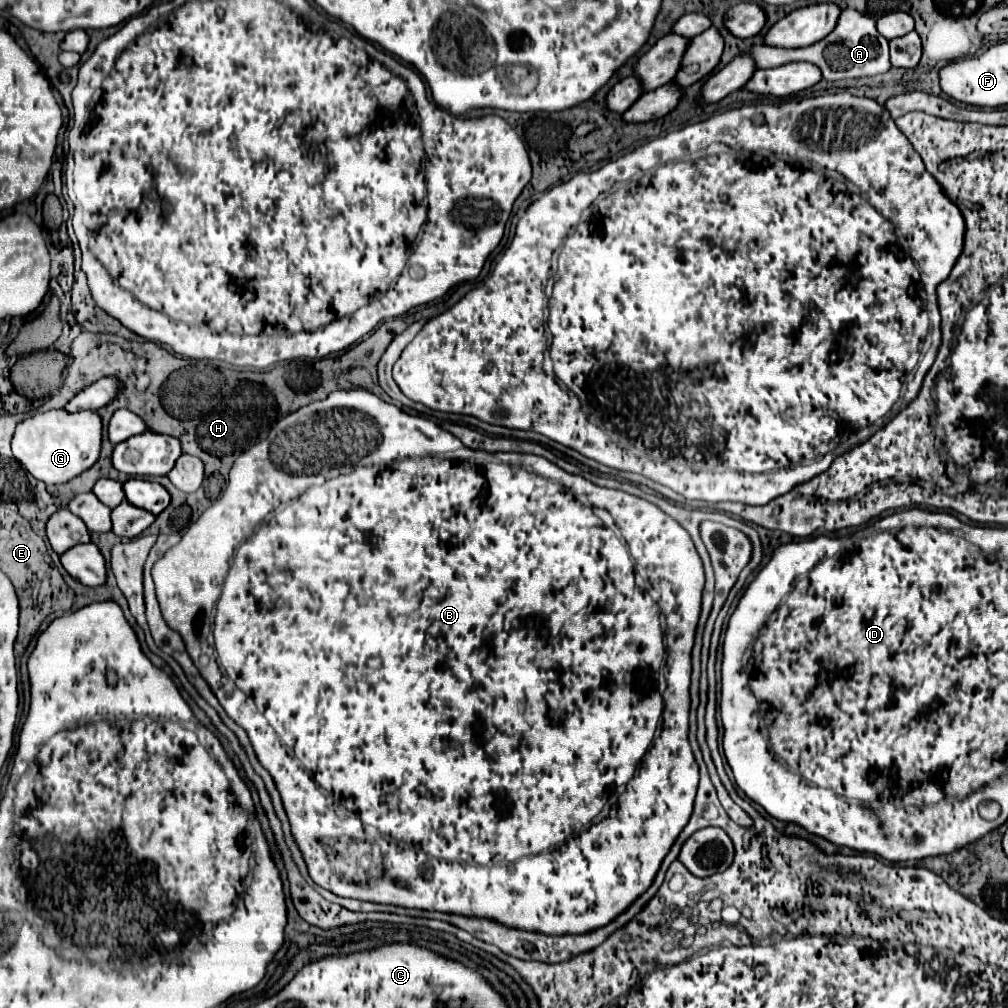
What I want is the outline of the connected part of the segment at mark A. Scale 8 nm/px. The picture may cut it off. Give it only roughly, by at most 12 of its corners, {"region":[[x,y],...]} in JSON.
{"region":[[841,12],[835,30],[805,48],[751,46],[759,68],[811,62],[825,80],[891,68],[875,18]]}

